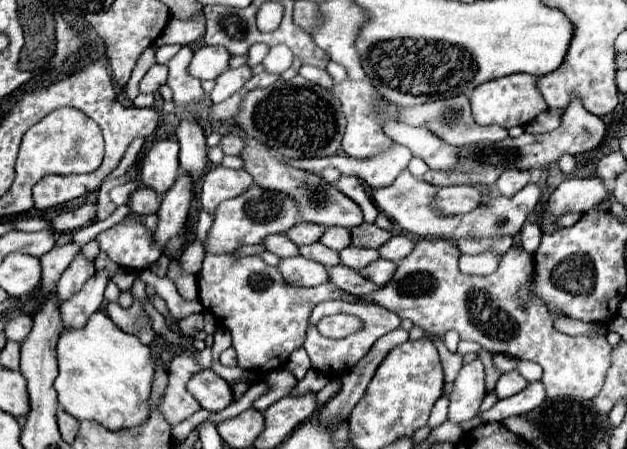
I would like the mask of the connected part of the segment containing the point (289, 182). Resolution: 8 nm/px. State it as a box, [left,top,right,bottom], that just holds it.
[238,130,362,228]

